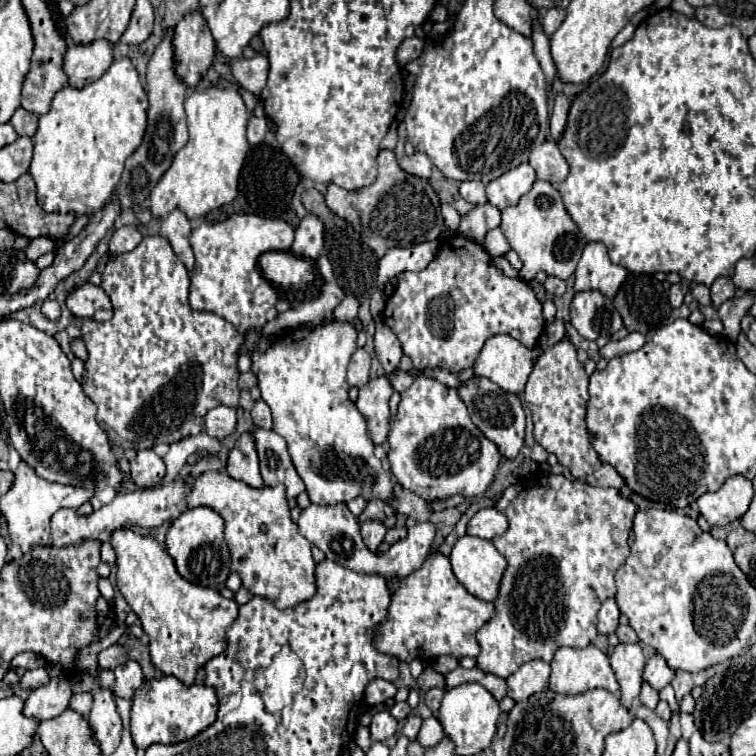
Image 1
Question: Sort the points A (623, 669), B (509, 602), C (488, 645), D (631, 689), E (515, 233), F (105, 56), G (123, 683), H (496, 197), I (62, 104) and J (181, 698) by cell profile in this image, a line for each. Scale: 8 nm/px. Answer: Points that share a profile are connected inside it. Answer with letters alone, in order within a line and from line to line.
A D
B C
E
F
G
H
I
J

